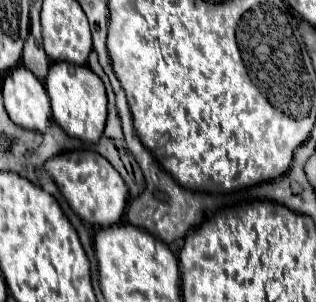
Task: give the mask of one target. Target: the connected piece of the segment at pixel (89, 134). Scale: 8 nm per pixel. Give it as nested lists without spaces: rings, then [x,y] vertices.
[[[58,61],[58,63],[52,63],[52,69],[48,71],[44,87],[50,97],[54,121],[70,137],[76,137],[76,139],[82,139],[88,143],[96,143],[102,137],[106,117],[108,117],[108,109],[106,109],[108,99],[106,99],[104,83],[100,81],[100,77],[94,71],[90,71],[88,67],[72,65],[68,61]]]

